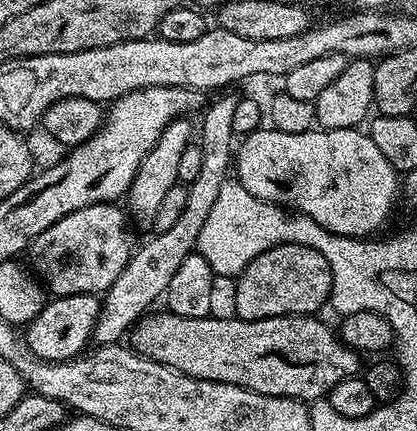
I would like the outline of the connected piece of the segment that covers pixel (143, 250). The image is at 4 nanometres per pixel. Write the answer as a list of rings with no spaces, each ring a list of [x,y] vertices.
[[[230,94],[219,95],[222,97],[214,102],[212,100],[201,113],[203,116],[202,128],[200,124],[200,143],[204,163],[200,166],[196,182],[188,185],[188,202],[184,205],[180,218],[169,230],[151,235],[151,240],[144,241],[142,245],[139,243],[133,249],[127,265],[120,271],[119,277],[101,297],[92,337],[95,345],[119,343],[134,325],[157,305],[154,303],[165,297],[173,274],[183,265],[184,258],[188,258],[197,249],[200,230],[216,203],[216,197],[220,195],[220,186],[224,186],[231,175],[232,157],[236,152],[236,133],[232,128],[232,117],[235,115],[239,97],[226,95]]]

